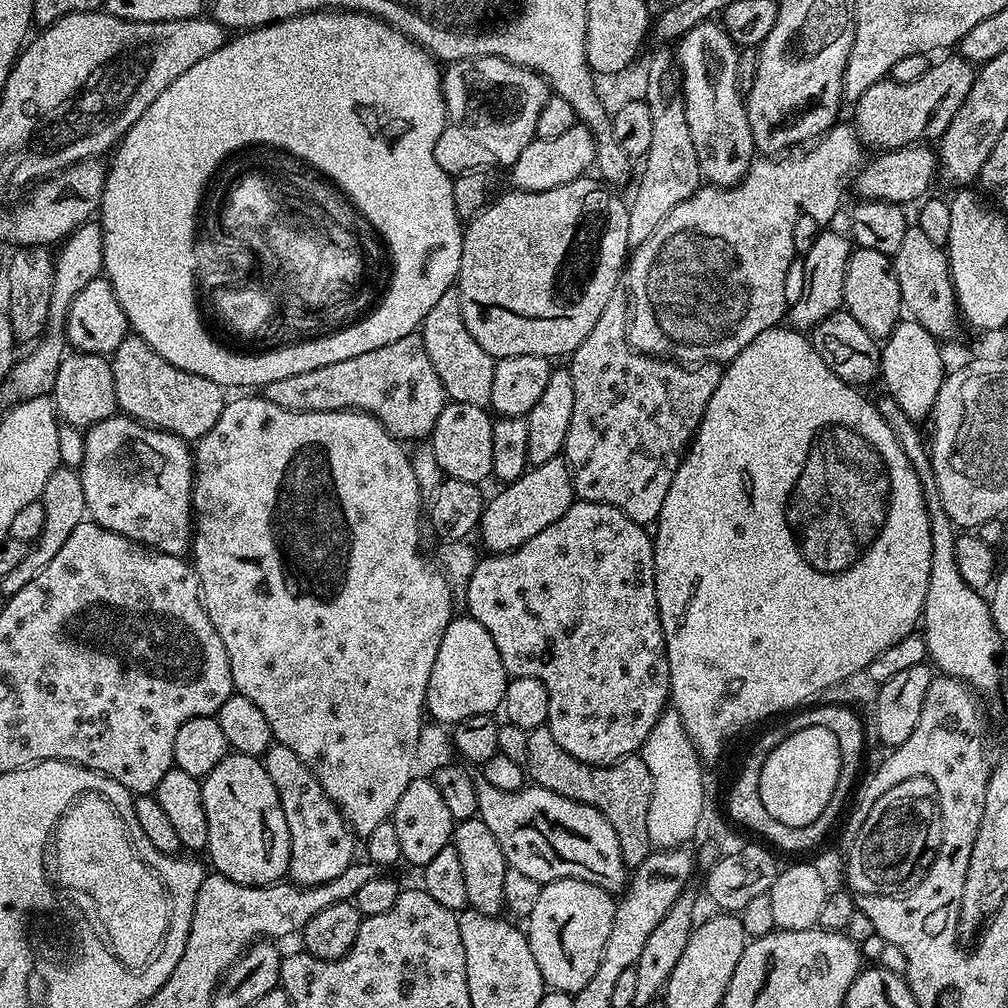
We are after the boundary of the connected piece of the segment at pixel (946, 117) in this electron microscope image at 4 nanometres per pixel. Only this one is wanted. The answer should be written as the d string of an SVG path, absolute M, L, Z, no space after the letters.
M948 54L941 64L933 63L918 82L898 82L885 78L874 82L862 98L854 101L854 127L861 144L869 149L891 150L924 142L936 142L950 126L954 114L966 102L976 81L977 69L972 61L959 54Z

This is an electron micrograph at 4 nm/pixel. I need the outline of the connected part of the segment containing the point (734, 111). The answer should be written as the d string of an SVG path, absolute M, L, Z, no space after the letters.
M705 22L690 29L679 41L678 71L686 102L686 122L690 126L690 138L698 158L701 177L709 185L730 188L740 183L752 169L758 149L752 137L752 127L748 121L748 105L742 95L740 84L740 56L738 45L728 37L728 31L716 22Z

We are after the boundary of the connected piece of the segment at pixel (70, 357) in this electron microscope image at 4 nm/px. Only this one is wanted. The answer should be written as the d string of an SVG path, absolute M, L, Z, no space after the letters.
M78 351L65 355L64 361L58 366L50 399L57 417L63 423L81 430L93 428L98 422L117 415L111 359L108 356Z

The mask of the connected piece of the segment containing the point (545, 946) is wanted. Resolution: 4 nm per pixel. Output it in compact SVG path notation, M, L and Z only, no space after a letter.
M555 880L541 887L538 903L526 918L526 935L530 951L534 954L534 962L538 962L538 970L542 970L542 978L549 989L575 994L582 990L582 986L586 986L586 982L590 982L590 978L594 978L594 970L598 970L598 962L602 962L602 950L606 950L606 937L610 934L610 925L614 923L615 909L613 893L590 882Z

